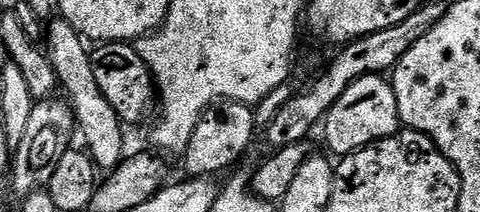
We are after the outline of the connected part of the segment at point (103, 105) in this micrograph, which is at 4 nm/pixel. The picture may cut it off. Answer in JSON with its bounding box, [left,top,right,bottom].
[43,16,127,172]

